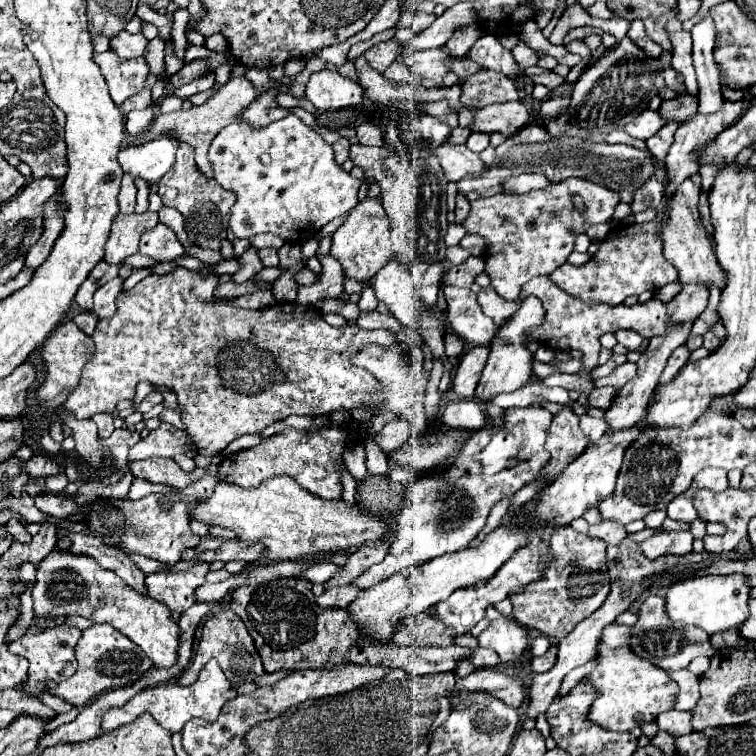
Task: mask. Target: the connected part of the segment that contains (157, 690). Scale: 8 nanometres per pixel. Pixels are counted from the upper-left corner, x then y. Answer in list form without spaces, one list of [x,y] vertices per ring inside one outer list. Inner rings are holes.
[[[211,659],[203,671],[199,673],[199,679],[191,685],[191,687],[181,687],[173,681],[167,681],[167,683],[161,683],[157,687],[149,687],[149,689],[143,689],[139,691],[129,703],[125,703],[123,707],[117,707],[117,709],[111,709],[107,711],[107,715],[103,717],[103,727],[101,727],[101,733],[99,735],[105,735],[105,733],[111,733],[115,727],[121,727],[121,725],[127,725],[131,721],[135,721],[139,715],[143,713],[149,713],[153,715],[153,719],[169,729],[171,733],[179,733],[187,721],[191,719],[205,719],[205,721],[215,721],[215,717],[219,717],[219,711],[221,707],[235,699],[235,691],[231,689],[231,683],[227,681],[225,673],[221,671],[221,667],[217,665],[215,659]]]

